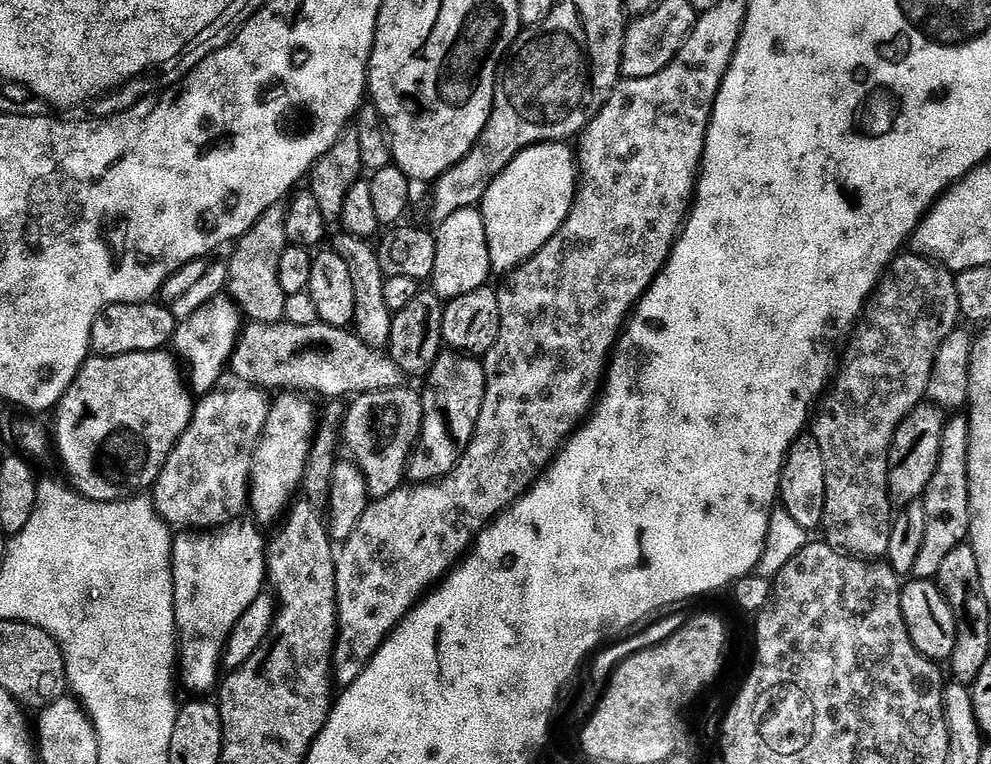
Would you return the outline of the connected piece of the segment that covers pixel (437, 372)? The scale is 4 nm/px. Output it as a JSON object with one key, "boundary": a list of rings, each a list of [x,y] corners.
{"boundary":[[[444,350],[437,360],[431,361],[426,373],[427,380],[428,385],[422,391],[424,420],[420,423],[418,447],[427,452],[436,452],[443,446],[448,451],[448,460],[424,460],[428,468],[416,468],[414,478],[427,478],[431,482],[447,476],[455,468],[452,452],[456,448],[462,450],[470,442],[472,431],[476,429],[480,403],[484,400],[484,370],[479,359]]]}

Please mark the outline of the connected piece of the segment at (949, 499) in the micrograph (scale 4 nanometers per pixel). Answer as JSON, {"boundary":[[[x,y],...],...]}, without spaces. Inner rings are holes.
{"boundary":[[[953,416],[942,430],[936,469],[924,487],[924,537],[920,549],[914,552],[911,571],[918,580],[932,580],[945,554],[968,535],[968,417]]]}

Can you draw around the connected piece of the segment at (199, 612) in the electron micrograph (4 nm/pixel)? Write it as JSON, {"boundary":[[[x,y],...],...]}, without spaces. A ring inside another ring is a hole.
{"boundary":[[[241,518],[233,520],[231,524],[224,525],[223,528],[215,530],[188,530],[183,534],[177,535],[172,541],[172,555],[170,557],[170,567],[172,569],[172,593],[174,594],[174,614],[176,615],[176,634],[178,637],[178,668],[182,673],[182,684],[188,688],[193,688],[196,692],[208,692],[217,687],[218,676],[216,680],[216,664],[218,668],[218,661],[222,656],[222,649],[225,647],[234,626],[240,617],[257,603],[256,595],[260,592],[261,586],[266,580],[266,541],[260,537],[261,529],[255,523],[249,522],[247,519]]]}

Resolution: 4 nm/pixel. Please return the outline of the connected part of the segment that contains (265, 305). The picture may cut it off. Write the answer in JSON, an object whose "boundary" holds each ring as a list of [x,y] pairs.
{"boundary":[[[279,219],[257,220],[253,228],[248,229],[239,240],[235,241],[232,257],[226,261],[227,283],[231,303],[249,321],[257,324],[278,324],[284,317],[284,291],[278,286],[276,277],[276,262],[274,257],[278,249],[285,243],[283,223]]]}

